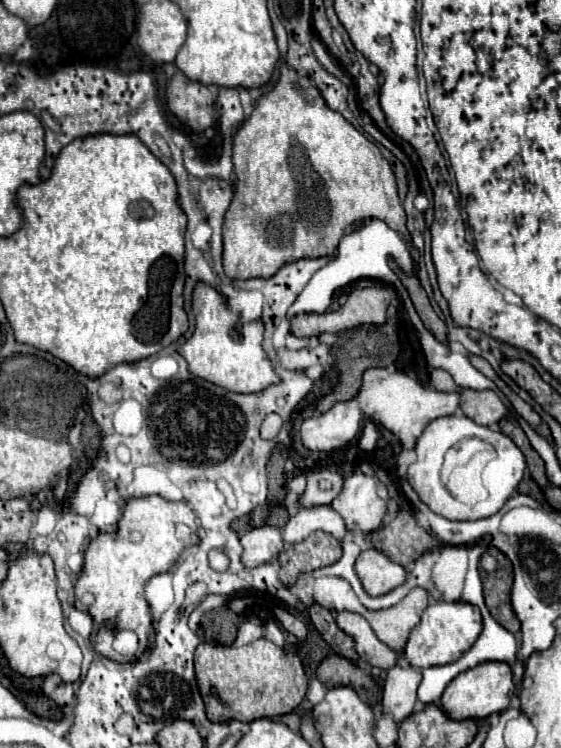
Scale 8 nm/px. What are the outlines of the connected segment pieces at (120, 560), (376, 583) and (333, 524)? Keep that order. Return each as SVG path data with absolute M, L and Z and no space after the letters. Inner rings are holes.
M147 496L143 500L129 500L123 508L117 534L99 534L91 540L85 552L85 572L81 572L75 584L75 598L81 598L85 592L93 594L95 602L85 608L93 618L93 650L115 662L133 662L149 648L153 640L153 614L145 598L145 584L161 572L169 572L179 554L187 548L175 534L175 526L183 522L197 530L195 512L187 502L169 502L161 496ZM117 630L133 630L139 636L139 650L135 656L121 656L113 650L113 636Z
M369 548L363 550L355 560L355 572L369 596L381 596L401 586L407 572L401 564L389 560L383 552Z
M313 506L291 516L281 532L283 532L285 544L295 544L317 530L329 532L337 540L341 540L347 532L347 526L345 526L345 520L335 510L331 510L331 506Z

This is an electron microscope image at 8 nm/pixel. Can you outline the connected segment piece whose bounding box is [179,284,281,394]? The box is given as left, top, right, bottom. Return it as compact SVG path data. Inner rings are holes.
M197 284L193 294L193 314L195 314L195 330L191 338L179 346L179 354L187 360L189 372L209 380L231 392L261 392L271 384L281 382L275 374L267 352L263 350L263 324L261 322L243 322L237 314L229 310L225 304L225 296L217 290Z

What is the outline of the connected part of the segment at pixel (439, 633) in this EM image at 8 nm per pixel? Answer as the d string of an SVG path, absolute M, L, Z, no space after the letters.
M439 600L427 606L425 612L421 614L421 622L413 628L403 656L415 668L429 668L455 662L463 652L467 652L475 644L481 630L483 630L483 618L477 606L465 604L461 600L457 602Z

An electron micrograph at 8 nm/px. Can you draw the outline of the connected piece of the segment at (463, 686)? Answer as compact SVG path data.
M483 662L475 668L469 668L461 672L443 692L441 706L453 720L465 720L465 718L485 718L495 712L507 710L511 696L515 692L513 684L513 672L511 666L505 662Z

